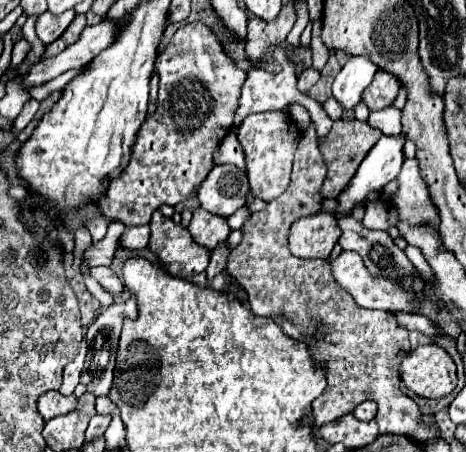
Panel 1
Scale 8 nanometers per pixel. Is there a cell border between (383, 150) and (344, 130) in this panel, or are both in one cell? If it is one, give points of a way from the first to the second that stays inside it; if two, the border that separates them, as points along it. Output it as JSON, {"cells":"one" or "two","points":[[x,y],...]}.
{"cells":"two","points":[[336,198],[347,188],[352,177],[355,177],[356,171],[364,157],[368,154],[368,151],[383,136]]}

